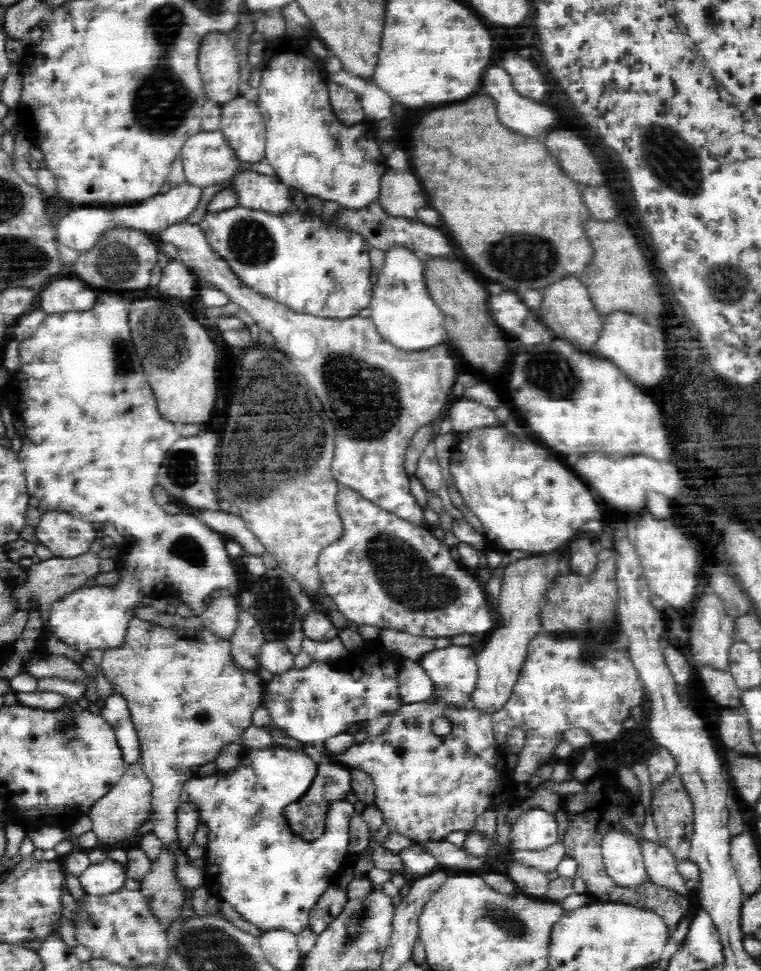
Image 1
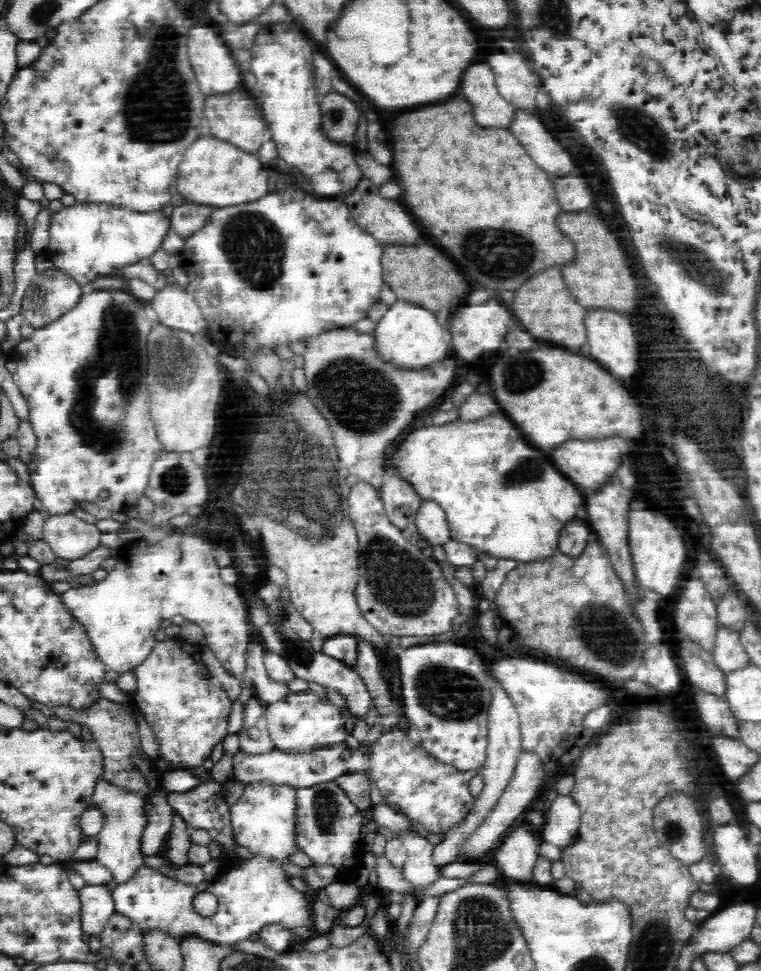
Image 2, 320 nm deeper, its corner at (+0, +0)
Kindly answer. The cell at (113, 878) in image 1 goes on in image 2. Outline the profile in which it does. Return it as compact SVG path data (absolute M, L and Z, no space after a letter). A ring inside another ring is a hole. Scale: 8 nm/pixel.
M85 884L79 890L82 903L82 930L89 936L99 936L106 921L114 914L115 904L111 886Z

